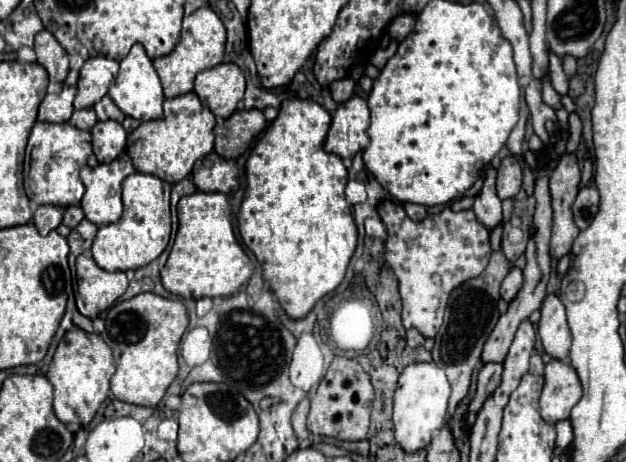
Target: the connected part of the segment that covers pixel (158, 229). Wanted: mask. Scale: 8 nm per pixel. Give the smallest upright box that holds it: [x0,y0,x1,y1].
[92,172,172,272]

